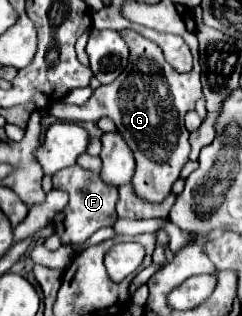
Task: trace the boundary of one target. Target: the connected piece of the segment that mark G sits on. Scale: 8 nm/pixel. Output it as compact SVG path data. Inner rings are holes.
M122 31L122 37L130 47L128 69L122 71L114 83L98 87L86 105L76 107L60 101L50 107L50 115L66 121L98 121L102 117L114 119L116 129L124 135L136 157L136 173L132 177L136 195L158 203L168 197L172 183L178 179L182 165L188 161L190 145L184 115L194 109L196 99L202 95L200 65L194 55L194 69L190 73L178 73L166 63L156 43L134 31Z

